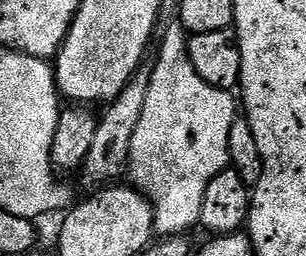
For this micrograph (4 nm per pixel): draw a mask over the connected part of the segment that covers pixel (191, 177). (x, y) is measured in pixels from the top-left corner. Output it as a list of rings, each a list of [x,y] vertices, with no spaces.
[[[179,23],[167,25],[163,32],[160,61],[155,61],[146,106],[142,106],[142,118],[138,118],[138,130],[134,130],[134,142],[130,142],[126,176],[132,179],[129,180],[131,187],[142,192],[152,203],[155,231],[167,238],[187,233],[187,228],[195,229],[199,225],[206,186],[229,167],[230,130],[238,119],[238,100],[231,91],[210,86],[197,74],[194,62],[188,56],[189,37]]]

